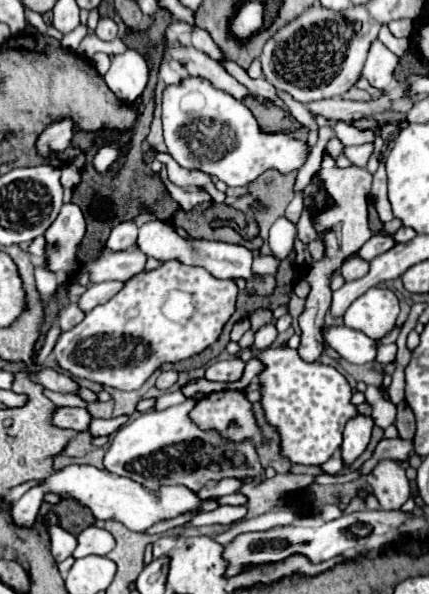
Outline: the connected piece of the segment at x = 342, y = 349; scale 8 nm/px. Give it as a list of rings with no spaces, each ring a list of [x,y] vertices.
[[[331,325],[331,327],[323,329],[323,337],[325,337],[325,343],[329,347],[333,347],[349,363],[365,365],[365,363],[373,363],[375,361],[375,353],[377,353],[375,341],[369,339],[361,331],[339,327],[339,325]]]

